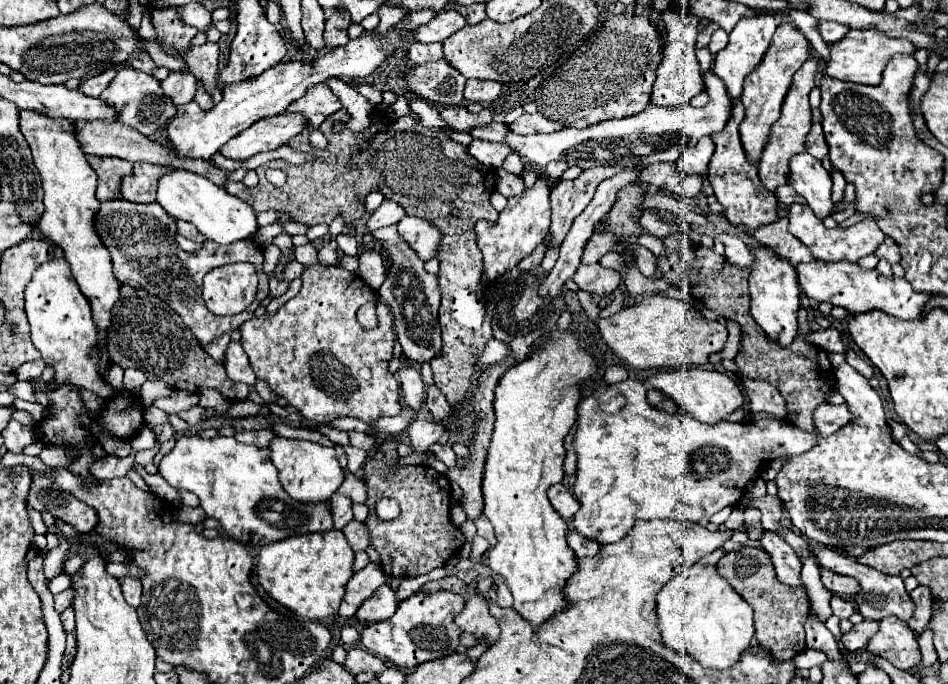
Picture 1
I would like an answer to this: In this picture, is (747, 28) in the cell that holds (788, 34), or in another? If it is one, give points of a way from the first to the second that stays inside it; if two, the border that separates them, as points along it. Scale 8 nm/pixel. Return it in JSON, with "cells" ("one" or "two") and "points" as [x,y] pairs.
{"cells":"two","points":[[740,98],[743,93],[744,81],[747,80],[748,75],[755,72],[762,64],[768,47],[772,44],[776,29],[785,20]]}

